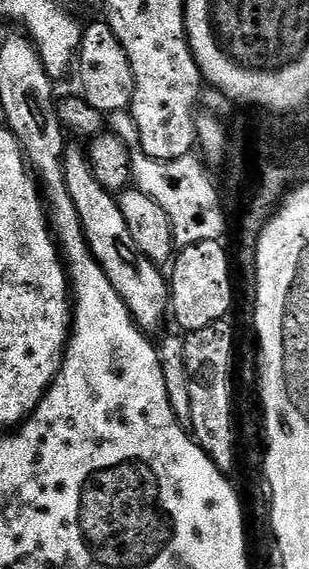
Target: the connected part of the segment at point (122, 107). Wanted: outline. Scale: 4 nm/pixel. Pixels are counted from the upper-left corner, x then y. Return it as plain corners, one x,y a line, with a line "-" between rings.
99,19
90,26
89,24
83,30
83,38
77,50
77,69
79,65
79,81
83,84
81,89
82,96
87,98
87,102
97,111
104,115
113,113
122,113
130,110
131,100
133,99
133,67
129,63
129,55
125,55
125,47
121,47
121,39
113,35
113,27
109,27
106,20

